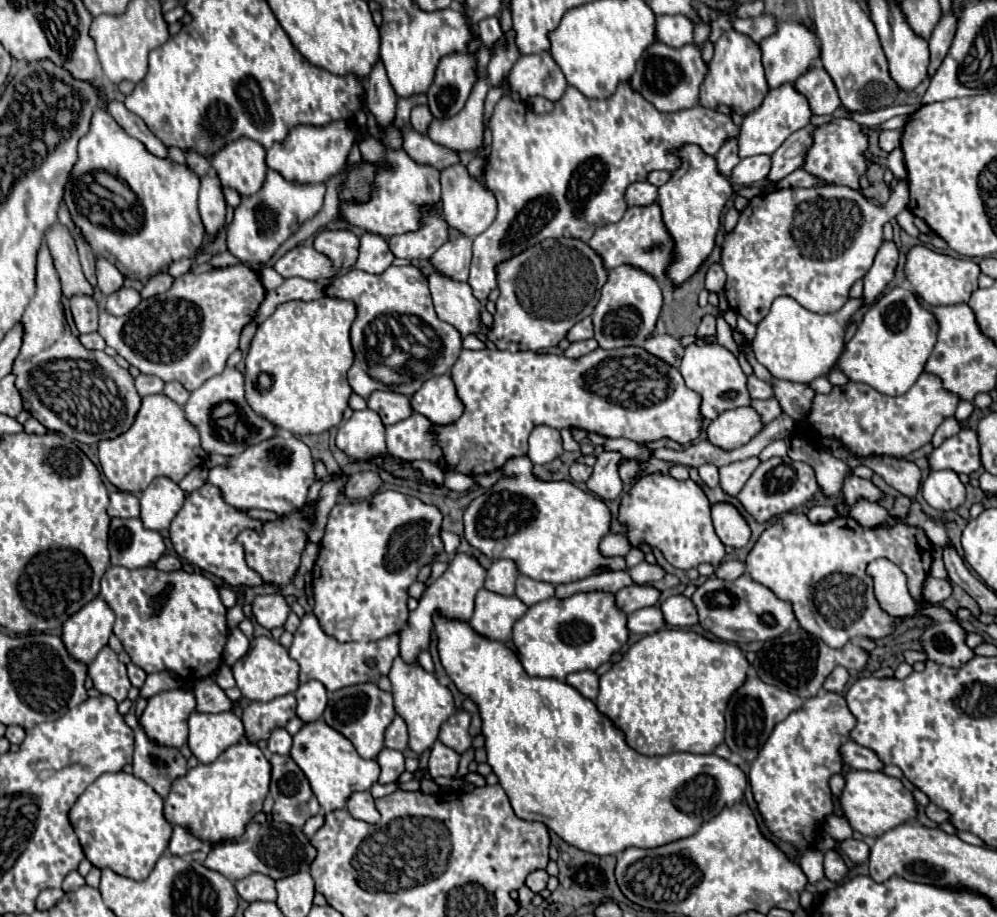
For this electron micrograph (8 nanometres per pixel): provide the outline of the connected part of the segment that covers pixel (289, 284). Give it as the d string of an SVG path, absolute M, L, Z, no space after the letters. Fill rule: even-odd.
M289 277L277 289L267 291L263 303L257 309L255 321L257 323L265 321L275 311L275 307L285 303L285 301L291 301L291 299L313 301L313 299L321 299L323 295L325 295L325 289L317 281L307 281L307 279L301 279L301 277Z

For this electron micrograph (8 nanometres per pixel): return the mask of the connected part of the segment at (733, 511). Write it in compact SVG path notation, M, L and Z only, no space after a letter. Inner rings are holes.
M715 503L711 505L711 517L715 531L723 545L729 547L745 547L751 539L751 529L739 509L731 503Z

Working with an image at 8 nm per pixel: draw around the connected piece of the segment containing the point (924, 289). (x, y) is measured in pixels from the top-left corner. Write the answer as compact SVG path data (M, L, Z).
M915 245L907 253L905 273L913 289L929 303L929 305L955 305L967 303L973 291L977 289L977 277L981 273L979 265L971 259L957 259L937 251L927 249L925 245Z

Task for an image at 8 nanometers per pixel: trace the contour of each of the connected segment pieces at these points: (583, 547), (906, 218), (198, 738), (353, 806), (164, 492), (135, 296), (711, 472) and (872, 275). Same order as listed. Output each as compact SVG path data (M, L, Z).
M513 457L503 465L503 479L467 507L465 539L487 557L513 559L523 575L551 585L581 581L597 569L625 571L624 557L605 557L599 551L601 539L611 529L605 501L567 481L539 481L531 469L529 457Z
M908 209L899 213L896 217L899 226L906 231L909 235L913 237L918 237L920 235L919 230L914 225L914 215Z
M191 713L189 717L189 747L201 763L213 763L227 747L243 739L241 719L227 713Z
M363 791L363 793L353 793L345 805L345 809L361 819L361 821L367 821L367 823L377 823L379 821L379 811L375 809L375 803L373 803L373 797L369 795L369 791Z
M157 477L141 495L141 521L145 529L167 531L181 509L185 493L167 477Z
M123 287L117 293L107 297L107 311L111 315L125 315L125 313L133 311L139 303L141 303L139 291L131 289L131 287Z
M701 465L699 467L699 477L705 485L713 487L713 485L719 485L719 469L715 465Z
M883 243L873 267L867 271L867 275L863 277L865 281L865 289L863 289L863 303L871 305L883 291L885 287L891 283L893 275L895 275L895 267L897 267L897 247L895 243Z

